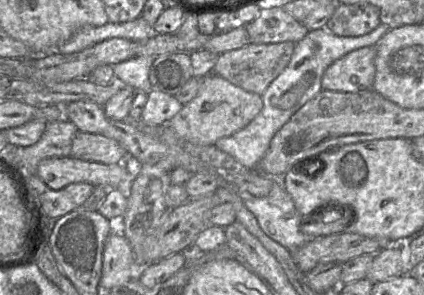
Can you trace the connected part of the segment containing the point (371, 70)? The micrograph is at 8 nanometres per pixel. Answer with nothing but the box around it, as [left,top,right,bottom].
[322,46,375,93]

